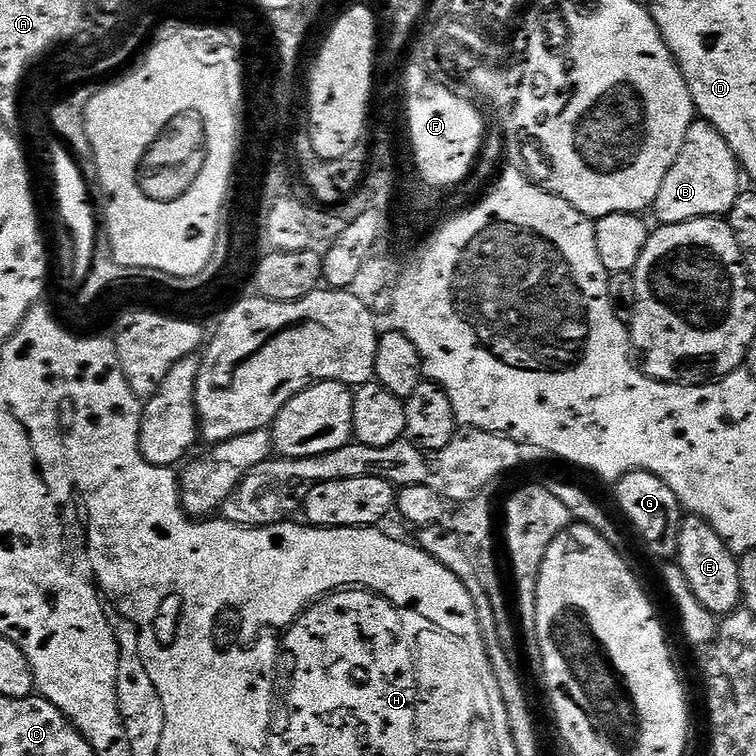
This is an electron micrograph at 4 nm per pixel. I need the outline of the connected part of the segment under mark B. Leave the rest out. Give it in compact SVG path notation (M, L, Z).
M697 119L690 130L686 130L686 142L682 142L682 150L678 158L674 158L670 174L662 178L662 190L658 190L654 205L657 221L660 224L677 224L703 216L723 217L741 194L740 180L742 169L726 138L722 138L712 124Z

